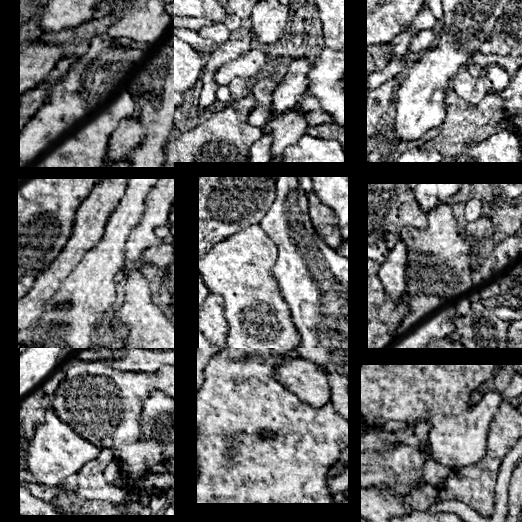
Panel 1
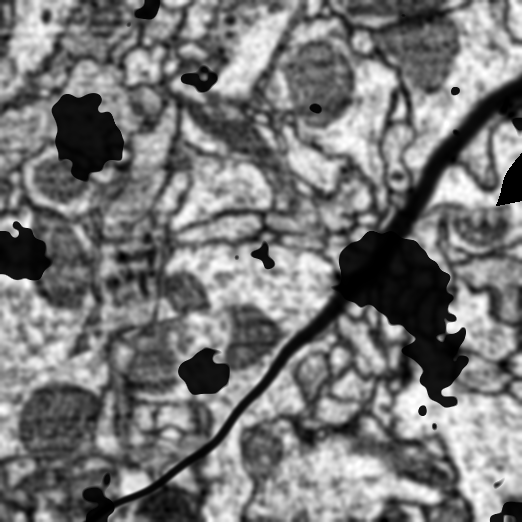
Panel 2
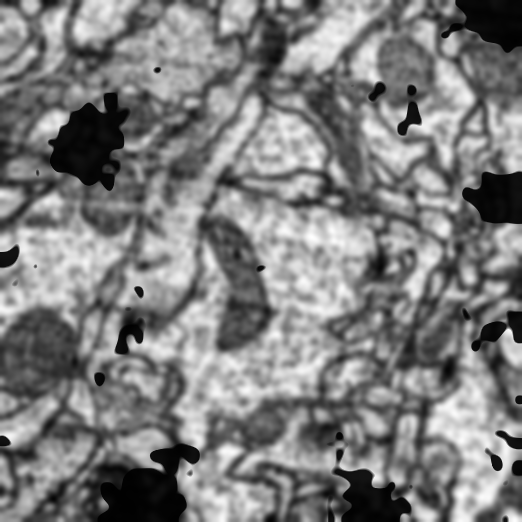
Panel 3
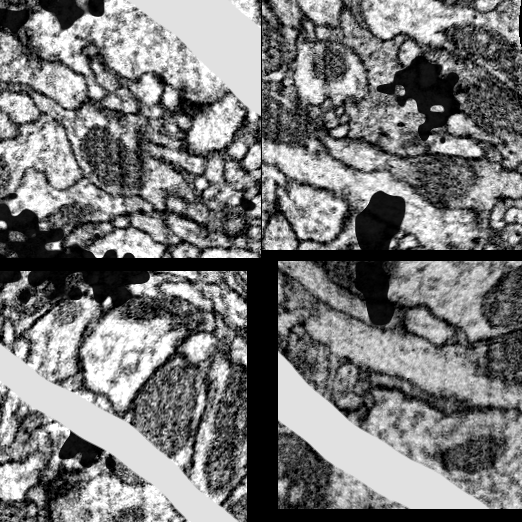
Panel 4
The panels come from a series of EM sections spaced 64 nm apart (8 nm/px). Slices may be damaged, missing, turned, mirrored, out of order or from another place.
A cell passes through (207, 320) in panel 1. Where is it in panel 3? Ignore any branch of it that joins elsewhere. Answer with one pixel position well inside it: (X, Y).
(379, 425)

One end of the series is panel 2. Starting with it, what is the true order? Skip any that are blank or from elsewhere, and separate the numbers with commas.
2, 3, 4, 1

